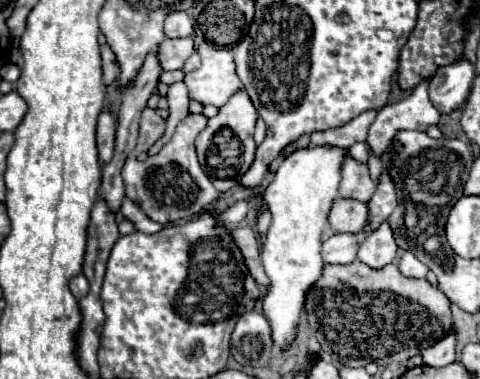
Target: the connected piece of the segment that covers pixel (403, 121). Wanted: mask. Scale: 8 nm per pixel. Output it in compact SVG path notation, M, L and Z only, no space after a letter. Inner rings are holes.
M431 80L422 81L413 89L411 97L398 103L387 104L379 111L367 137L367 143L377 157L389 149L391 139L398 131L427 131L429 125L439 125L441 115L429 101L430 82Z

